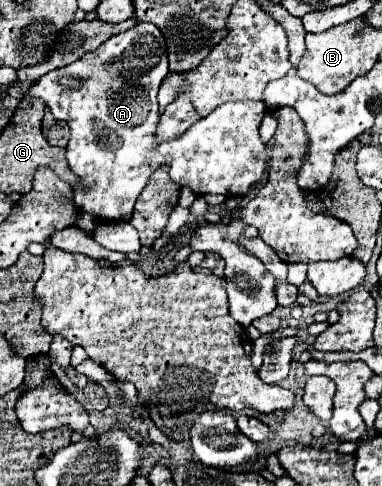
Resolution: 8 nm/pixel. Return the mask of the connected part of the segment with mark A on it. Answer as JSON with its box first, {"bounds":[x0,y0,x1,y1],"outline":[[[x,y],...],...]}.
{"bounds":[22,23,268,221],"outline":[[[138,23],[134,29],[118,33],[102,43],[96,51],[82,59],[46,73],[32,83],[24,95],[22,105],[30,105],[34,99],[42,99],[56,119],[64,119],[70,127],[70,141],[66,147],[66,159],[70,169],[80,179],[80,189],[74,189],[74,205],[78,211],[89,213],[98,219],[128,221],[136,203],[136,197],[144,189],[150,173],[162,165],[169,167],[171,179],[190,187],[196,195],[248,195],[256,187],[266,171],[268,145],[260,137],[260,123],[266,113],[264,103],[236,101],[224,103],[208,117],[200,119],[184,135],[168,141],[156,141],[154,131],[160,121],[160,109],[156,101],[158,87],[168,73],[168,51],[160,29],[152,23]]]}

